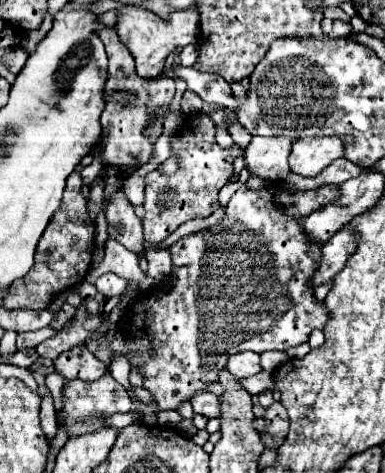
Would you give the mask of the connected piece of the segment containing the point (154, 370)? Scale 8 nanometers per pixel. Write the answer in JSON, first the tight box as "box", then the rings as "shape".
{"box":[85,185,339,411],"shape":[[[269,185],[267,187],[259,187],[259,189],[249,189],[249,187],[239,187],[235,191],[235,195],[231,197],[227,209],[225,209],[225,217],[221,219],[221,223],[213,225],[211,229],[207,231],[199,231],[199,233],[193,233],[193,235],[187,235],[183,239],[179,239],[173,247],[171,247],[171,263],[173,263],[173,269],[171,269],[171,275],[169,275],[169,287],[167,289],[161,289],[155,291],[145,291],[141,295],[135,297],[135,301],[129,305],[129,309],[125,307],[125,317],[123,321],[119,321],[115,325],[115,331],[113,331],[113,339],[107,343],[105,335],[109,333],[109,323],[103,319],[101,327],[87,337],[85,341],[85,347],[99,359],[103,361],[107,367],[111,363],[111,359],[115,355],[123,355],[127,357],[131,369],[139,369],[143,373],[143,381],[145,381],[145,389],[153,395],[153,399],[157,401],[157,407],[161,411],[165,409],[173,409],[177,411],[179,405],[183,401],[191,401],[193,395],[201,393],[201,391],[207,391],[207,385],[209,383],[217,383],[219,381],[219,373],[223,369],[227,369],[227,359],[235,353],[241,353],[241,351],[253,351],[253,353],[263,353],[263,351],[287,351],[295,345],[301,345],[301,343],[307,343],[309,341],[309,335],[313,329],[323,329],[325,323],[329,321],[329,311],[325,307],[325,303],[317,301],[315,295],[313,295],[313,285],[311,285],[311,277],[315,275],[317,267],[319,267],[319,261],[321,261],[321,243],[311,243],[311,239],[305,235],[305,229],[301,225],[301,217],[309,215],[311,211],[317,211],[319,207],[325,207],[329,203],[333,203],[335,199],[339,197],[339,187],[337,185],[323,185],[319,189],[313,189],[313,191],[289,191],[287,187],[283,185]]]}

